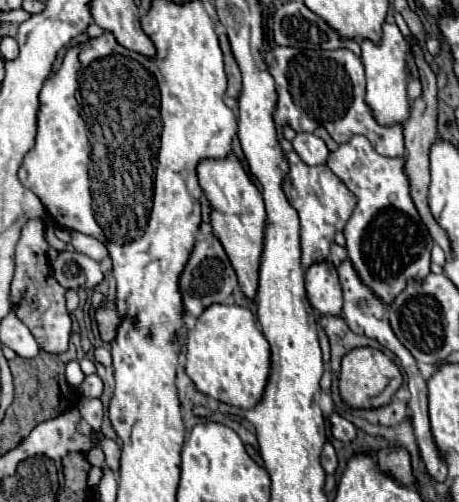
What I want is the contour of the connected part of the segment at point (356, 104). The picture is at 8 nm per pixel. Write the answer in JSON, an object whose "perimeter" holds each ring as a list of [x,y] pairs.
{"perimeter":[[[273,47],[265,53],[265,63],[277,83],[277,111],[275,123],[289,125],[297,133],[313,133],[317,127],[325,127],[335,143],[347,143],[355,135],[363,135],[371,141],[377,153],[387,157],[399,157],[405,153],[403,125],[381,125],[371,107],[365,103],[365,73],[361,59],[349,49],[335,51],[307,51],[295,47]]]}

